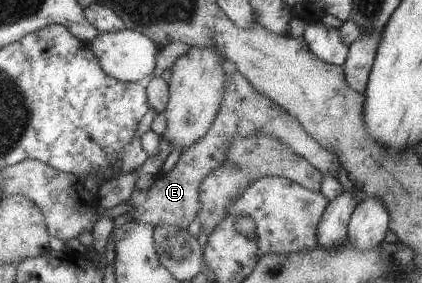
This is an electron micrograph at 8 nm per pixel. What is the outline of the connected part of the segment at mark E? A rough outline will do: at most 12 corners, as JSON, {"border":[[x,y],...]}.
{"border":[[240,72],[208,131],[124,202],[134,222],[186,230],[234,138],[268,134],[322,174],[337,155]]}

